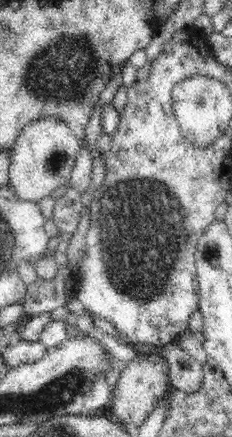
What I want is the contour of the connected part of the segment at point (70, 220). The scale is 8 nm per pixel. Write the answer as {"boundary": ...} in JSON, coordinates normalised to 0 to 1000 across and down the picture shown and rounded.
{"boundary":[[[297,428],[280,442],[241,458],[228,481],[237,524],[276,542],[323,533],[349,501],[349,442]]]}

